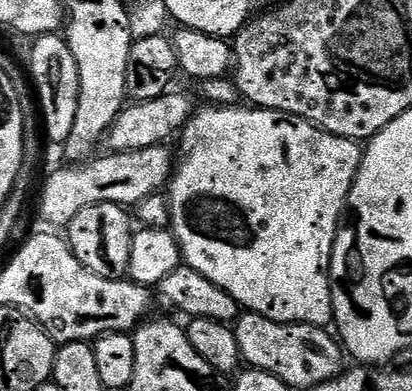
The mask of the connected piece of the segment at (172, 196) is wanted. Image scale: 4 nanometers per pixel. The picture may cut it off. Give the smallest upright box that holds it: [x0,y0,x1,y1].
[168,105,363,327]

